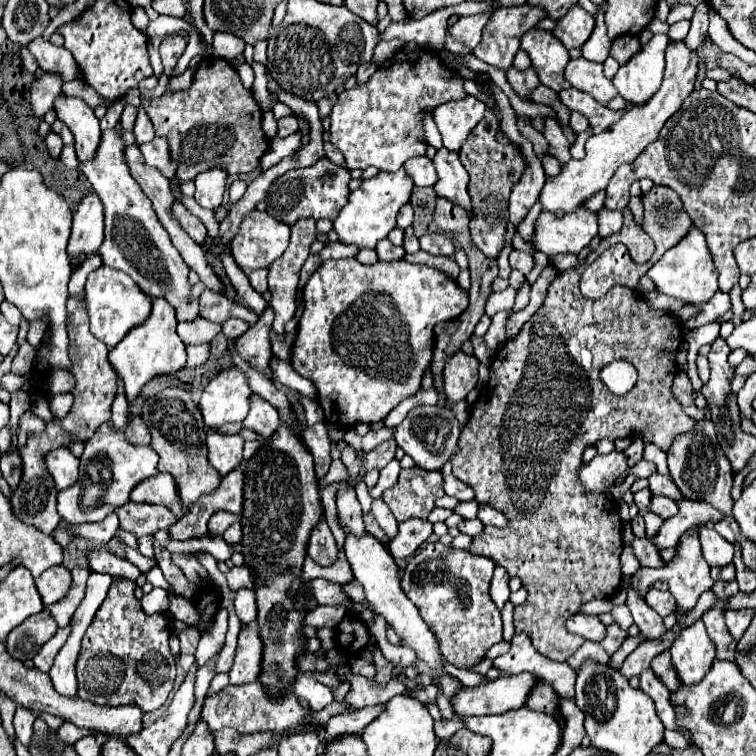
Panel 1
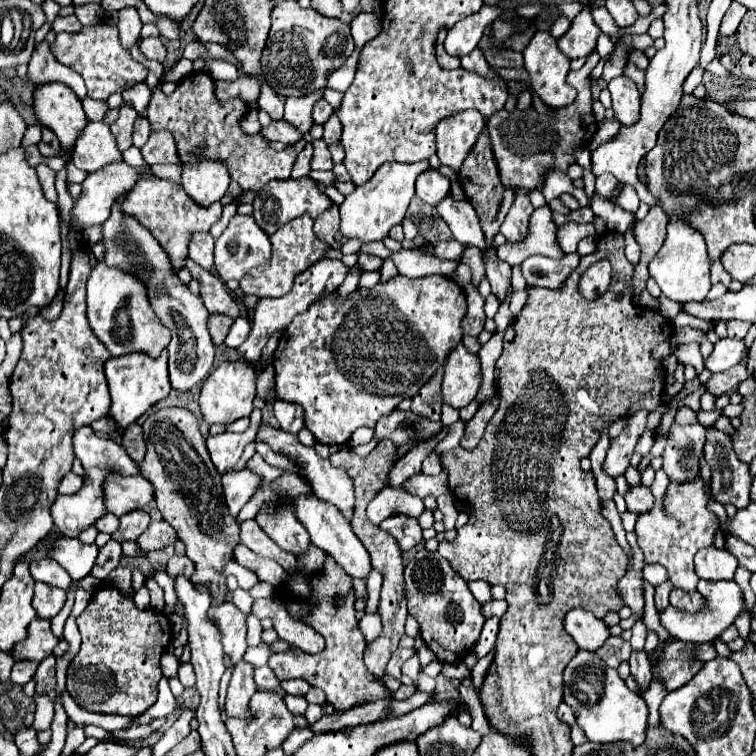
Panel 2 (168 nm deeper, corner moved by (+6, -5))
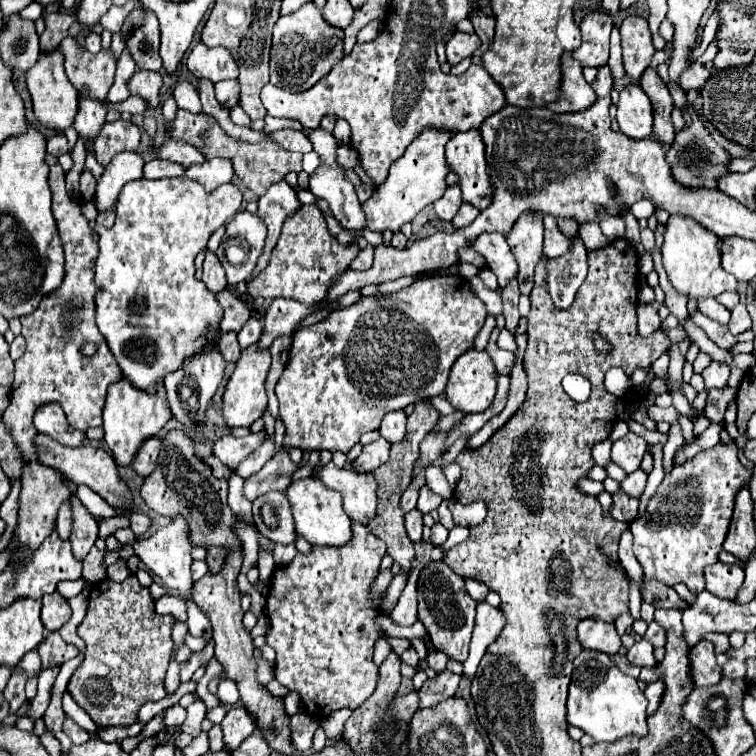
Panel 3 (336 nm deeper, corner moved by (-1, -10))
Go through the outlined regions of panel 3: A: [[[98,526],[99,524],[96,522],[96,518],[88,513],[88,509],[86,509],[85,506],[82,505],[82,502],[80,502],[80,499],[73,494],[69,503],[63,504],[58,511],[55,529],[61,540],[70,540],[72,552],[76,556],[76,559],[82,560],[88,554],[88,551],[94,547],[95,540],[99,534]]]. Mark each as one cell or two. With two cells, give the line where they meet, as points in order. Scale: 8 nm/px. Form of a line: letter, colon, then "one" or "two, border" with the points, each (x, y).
A: two, border (69, 502), (71, 513), (69, 538)

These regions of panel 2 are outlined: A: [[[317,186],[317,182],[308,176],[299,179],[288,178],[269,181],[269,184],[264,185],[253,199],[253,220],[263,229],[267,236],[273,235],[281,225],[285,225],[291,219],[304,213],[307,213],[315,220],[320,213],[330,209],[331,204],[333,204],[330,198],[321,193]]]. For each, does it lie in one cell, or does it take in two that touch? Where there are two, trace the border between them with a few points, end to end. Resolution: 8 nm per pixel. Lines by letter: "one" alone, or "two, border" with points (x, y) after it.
A: one

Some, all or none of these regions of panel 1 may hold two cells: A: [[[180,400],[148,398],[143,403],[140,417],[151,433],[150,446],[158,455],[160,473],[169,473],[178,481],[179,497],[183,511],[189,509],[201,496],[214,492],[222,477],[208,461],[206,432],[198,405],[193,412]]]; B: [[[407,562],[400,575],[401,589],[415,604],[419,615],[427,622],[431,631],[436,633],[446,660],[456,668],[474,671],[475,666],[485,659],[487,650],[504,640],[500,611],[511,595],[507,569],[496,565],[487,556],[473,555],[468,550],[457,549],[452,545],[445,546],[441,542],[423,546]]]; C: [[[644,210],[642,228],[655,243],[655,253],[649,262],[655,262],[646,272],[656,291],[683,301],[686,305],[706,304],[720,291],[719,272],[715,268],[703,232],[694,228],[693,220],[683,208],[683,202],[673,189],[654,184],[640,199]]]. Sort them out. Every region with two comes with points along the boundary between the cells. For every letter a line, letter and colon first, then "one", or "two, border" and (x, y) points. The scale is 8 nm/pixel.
A: one
B: two, border (496, 565), (490, 583), (489, 595), (499, 611)
C: two, border (693, 226), (682, 240), (668, 248), (657, 262)

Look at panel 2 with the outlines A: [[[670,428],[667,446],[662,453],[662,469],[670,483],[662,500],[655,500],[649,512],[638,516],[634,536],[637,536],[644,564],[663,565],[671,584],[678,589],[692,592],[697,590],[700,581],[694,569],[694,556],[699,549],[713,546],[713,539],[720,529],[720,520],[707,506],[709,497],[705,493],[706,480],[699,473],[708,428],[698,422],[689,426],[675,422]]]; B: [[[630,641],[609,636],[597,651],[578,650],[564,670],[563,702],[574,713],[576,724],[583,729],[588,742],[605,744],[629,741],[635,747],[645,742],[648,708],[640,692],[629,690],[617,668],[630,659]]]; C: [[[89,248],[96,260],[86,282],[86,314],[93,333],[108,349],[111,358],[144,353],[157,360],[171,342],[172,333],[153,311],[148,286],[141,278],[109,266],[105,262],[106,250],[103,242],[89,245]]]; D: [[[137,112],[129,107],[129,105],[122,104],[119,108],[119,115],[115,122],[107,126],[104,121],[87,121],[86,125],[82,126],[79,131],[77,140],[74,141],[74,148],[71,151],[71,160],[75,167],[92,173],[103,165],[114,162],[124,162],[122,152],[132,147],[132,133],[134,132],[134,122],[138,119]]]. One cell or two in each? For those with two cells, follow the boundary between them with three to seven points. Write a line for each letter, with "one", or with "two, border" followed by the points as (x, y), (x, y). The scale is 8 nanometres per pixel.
A: two, border (699, 476), (694, 475), (681, 481), (670, 481)
B: two, border (593, 652), (609, 666), (616, 668)
C: one
D: two, border (108, 126), (113, 141), (122, 151)

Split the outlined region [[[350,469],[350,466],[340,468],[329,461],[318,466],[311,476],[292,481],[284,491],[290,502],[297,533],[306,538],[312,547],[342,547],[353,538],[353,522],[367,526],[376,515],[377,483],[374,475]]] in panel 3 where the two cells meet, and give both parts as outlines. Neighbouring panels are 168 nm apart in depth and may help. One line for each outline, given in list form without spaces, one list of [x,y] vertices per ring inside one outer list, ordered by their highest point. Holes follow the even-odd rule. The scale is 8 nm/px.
[[[329,461],[328,464],[318,466],[311,476],[340,494],[350,520],[367,526],[376,515],[377,483],[372,473],[361,473],[356,469],[352,472],[350,469],[350,466],[340,468]]]
[[[309,476],[292,481],[284,493],[290,502],[297,533],[306,538],[312,547],[342,547],[352,540],[353,521],[344,510],[340,494],[326,488],[321,480]]]

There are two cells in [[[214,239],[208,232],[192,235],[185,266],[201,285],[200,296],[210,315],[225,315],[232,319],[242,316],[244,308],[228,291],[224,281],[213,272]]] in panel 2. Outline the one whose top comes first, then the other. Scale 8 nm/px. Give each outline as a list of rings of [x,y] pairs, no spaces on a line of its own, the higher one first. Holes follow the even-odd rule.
[[[198,232],[192,235],[188,247],[188,258],[205,271],[213,272],[214,268],[214,239],[208,232]]]
[[[189,258],[184,267],[190,270],[192,277],[201,285],[201,300],[210,315],[225,315],[234,320],[243,315],[243,306],[230,294],[224,281],[215,272],[205,271]]]

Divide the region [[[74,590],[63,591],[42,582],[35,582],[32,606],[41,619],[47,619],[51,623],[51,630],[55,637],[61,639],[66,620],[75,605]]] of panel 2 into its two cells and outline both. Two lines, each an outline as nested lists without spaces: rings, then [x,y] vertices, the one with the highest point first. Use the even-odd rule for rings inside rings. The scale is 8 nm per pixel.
[[[35,582],[32,606],[41,619],[53,619],[66,602],[66,591]]]
[[[68,589],[66,592],[66,602],[64,603],[61,611],[57,613],[53,619],[50,619],[49,622],[51,623],[51,630],[55,637],[61,639],[63,636],[63,631],[65,628],[66,620],[68,619],[69,615],[71,615],[71,611],[73,609],[73,605],[75,605],[75,595],[76,592],[74,590]]]

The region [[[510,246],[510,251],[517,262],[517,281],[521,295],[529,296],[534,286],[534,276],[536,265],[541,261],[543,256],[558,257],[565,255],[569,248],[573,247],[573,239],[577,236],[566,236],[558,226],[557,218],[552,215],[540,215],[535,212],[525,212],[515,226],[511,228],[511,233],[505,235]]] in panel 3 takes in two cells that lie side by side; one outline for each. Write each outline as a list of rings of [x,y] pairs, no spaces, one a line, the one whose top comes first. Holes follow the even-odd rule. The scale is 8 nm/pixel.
[[[525,212],[511,233],[505,235],[517,262],[517,281],[521,295],[529,296],[534,286],[536,265],[543,258],[545,226],[539,213]]]
[[[543,215],[544,247],[543,256],[558,257],[565,255],[569,248],[573,247],[573,239],[577,236],[566,236],[558,226],[557,218],[552,215]]]

